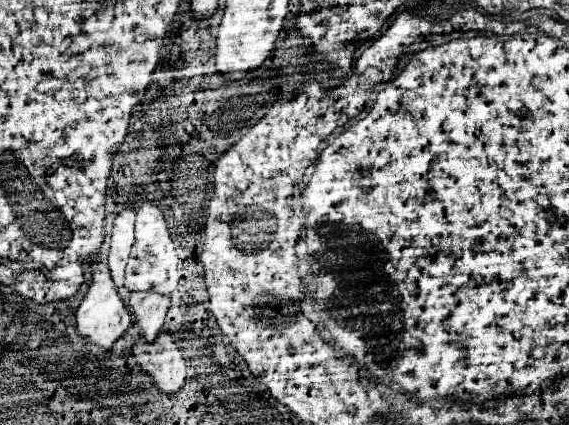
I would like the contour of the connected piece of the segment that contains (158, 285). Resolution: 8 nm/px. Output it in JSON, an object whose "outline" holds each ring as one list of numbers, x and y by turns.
{"outline":[[143,201,137,209,135,223,135,245,125,269,125,287,129,291,155,291,173,293,179,283,179,257,175,251,173,237,167,229,161,209,153,201]]}

